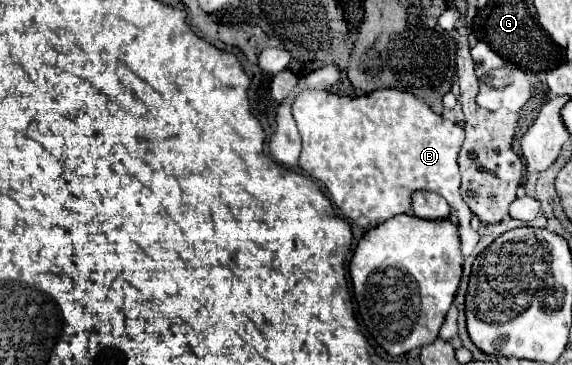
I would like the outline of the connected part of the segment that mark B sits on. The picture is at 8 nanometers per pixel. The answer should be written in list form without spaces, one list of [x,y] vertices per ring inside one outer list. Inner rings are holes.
[[[380,88],[378,92],[360,96],[340,96],[328,90],[304,90],[296,98],[292,114],[302,136],[300,168],[328,188],[334,204],[350,220],[360,226],[368,226],[378,220],[384,222],[392,216],[410,212],[414,192],[436,192],[446,198],[452,208],[456,208],[462,254],[464,258],[472,254],[480,236],[471,228],[472,212],[460,196],[458,154],[464,142],[464,128],[460,124],[434,114],[418,96],[412,96],[412,92],[396,88]]]

